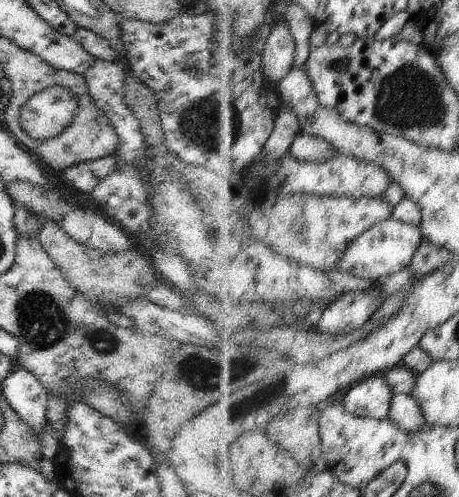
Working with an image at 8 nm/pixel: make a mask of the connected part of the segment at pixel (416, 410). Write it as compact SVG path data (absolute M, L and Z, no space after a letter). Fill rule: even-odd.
M395 394L389 418L396 421L402 430L409 433L420 433L422 429L426 431L427 426L432 426L428 424L427 416L419 400L409 394Z

